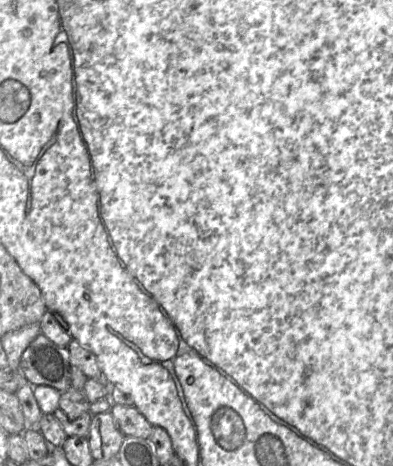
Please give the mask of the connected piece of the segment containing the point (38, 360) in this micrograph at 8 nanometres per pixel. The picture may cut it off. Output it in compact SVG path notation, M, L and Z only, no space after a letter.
M40 333L22 353L19 372L32 386L45 385L59 392L82 392L87 377L72 363L67 347L58 346Z

